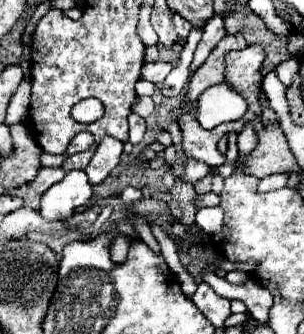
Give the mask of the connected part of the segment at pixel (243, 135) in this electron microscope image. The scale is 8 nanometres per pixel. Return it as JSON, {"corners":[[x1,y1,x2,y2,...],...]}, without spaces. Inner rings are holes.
{"corners":[[247,125,247,127,239,133,239,157,251,153,251,151,255,149,255,145,257,145,257,135,255,135,253,127]]}

